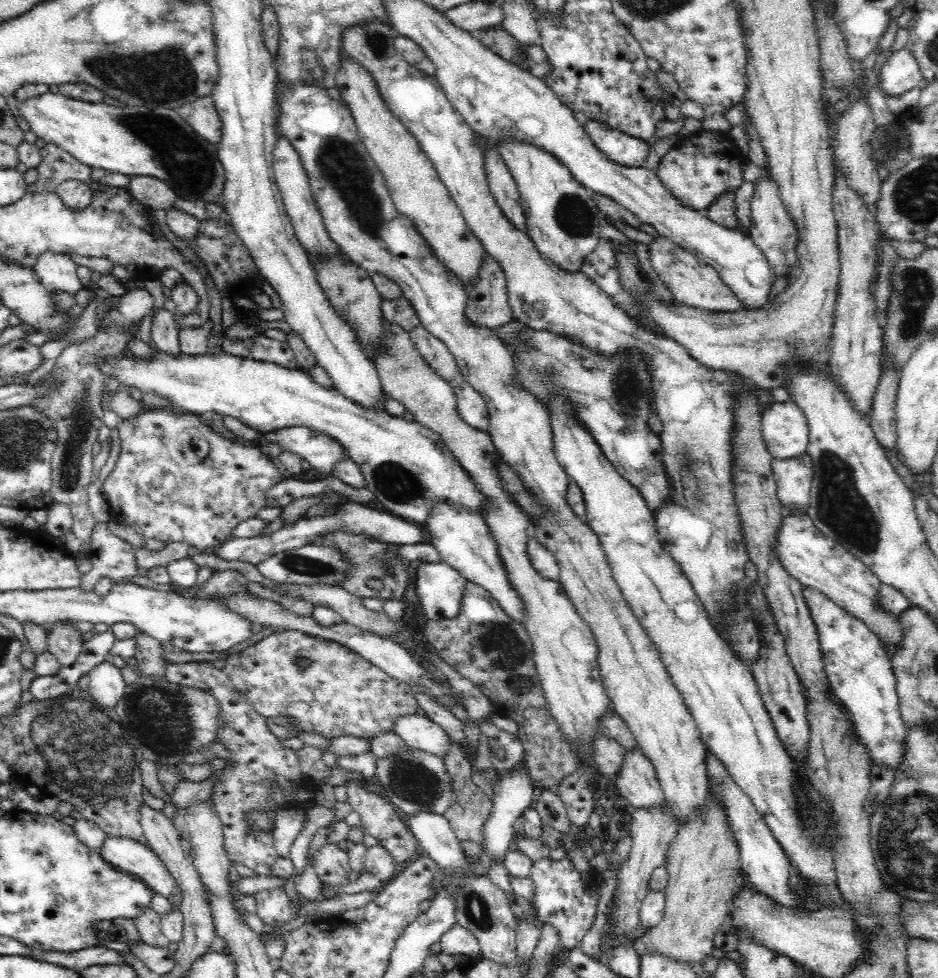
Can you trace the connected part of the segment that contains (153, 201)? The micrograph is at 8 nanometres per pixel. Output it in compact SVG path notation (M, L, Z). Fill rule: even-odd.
M150 175L130 177L127 189L134 199L141 202L143 206L148 205L152 209L170 210L178 197L165 182L152 178Z

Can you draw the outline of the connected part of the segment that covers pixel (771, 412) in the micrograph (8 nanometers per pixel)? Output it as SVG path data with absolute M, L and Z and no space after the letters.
M791 400L772 403L762 414L762 439L772 458L796 458L807 452L809 426L804 412Z

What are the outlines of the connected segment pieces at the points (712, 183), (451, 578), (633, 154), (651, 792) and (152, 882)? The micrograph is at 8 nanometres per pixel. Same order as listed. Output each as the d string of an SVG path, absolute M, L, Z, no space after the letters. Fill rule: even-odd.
M692 127L691 131L684 134L684 138L679 140L661 158L655 172L660 182L666 187L666 190L672 196L676 197L680 201L680 204L690 207L694 211L706 214L711 204L718 202L724 194L739 190L739 186L744 182L742 168L740 167L744 159L746 159L746 155L739 151L732 138L730 138L730 134Z
M424 561L417 568L415 591L429 620L451 620L460 614L467 580L444 561Z
M589 120L583 127L596 148L610 160L628 167L642 167L644 164L650 149L646 141L629 136L598 121Z
M637 746L626 750L622 768L617 774L616 786L634 808L652 811L652 808L666 803L655 768Z
M106 836L100 846L100 856L114 869L139 878L154 894L168 899L178 888L160 858L146 845L127 837Z

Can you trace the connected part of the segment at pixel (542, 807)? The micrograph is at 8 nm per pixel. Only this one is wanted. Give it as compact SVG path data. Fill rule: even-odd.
M542 788L539 798L536 800L536 806L533 808L539 813L543 824L561 834L570 832L571 823L567 816L566 807L555 789Z

